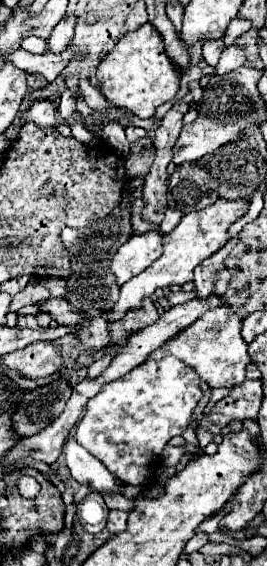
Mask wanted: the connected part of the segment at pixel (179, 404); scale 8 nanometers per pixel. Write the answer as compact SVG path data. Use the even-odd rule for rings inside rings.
M172 354L162 360L146 360L126 376L106 384L86 404L84 418L76 428L76 440L98 458L120 482L150 486L152 470L160 462L170 438L182 434L202 398L200 378L190 366Z

